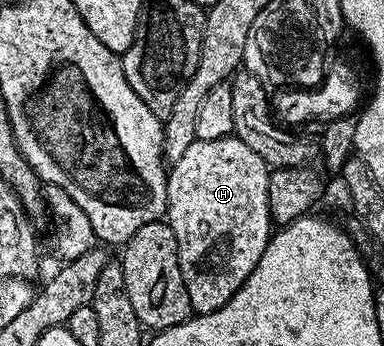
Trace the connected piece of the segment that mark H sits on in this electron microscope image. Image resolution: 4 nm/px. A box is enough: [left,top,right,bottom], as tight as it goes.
[166,137,273,315]

